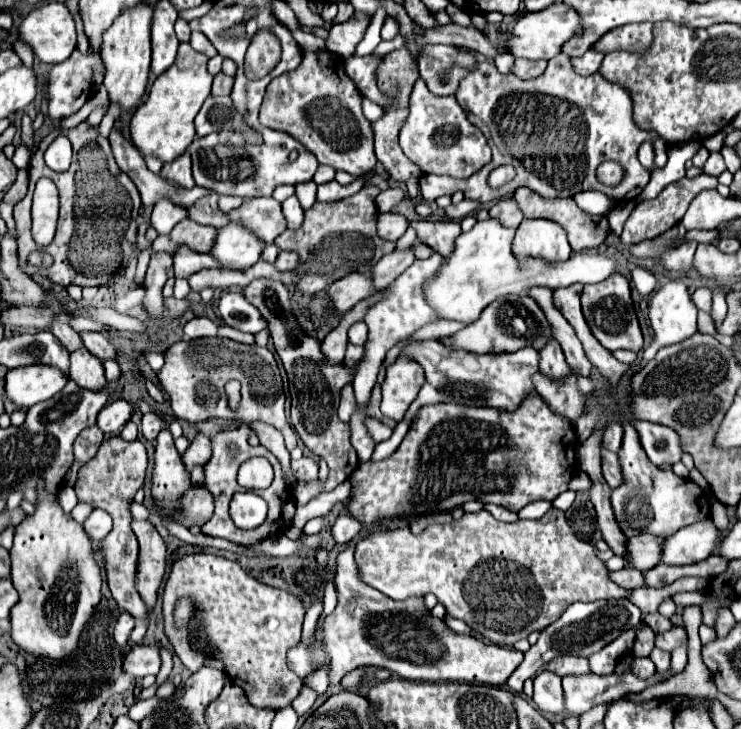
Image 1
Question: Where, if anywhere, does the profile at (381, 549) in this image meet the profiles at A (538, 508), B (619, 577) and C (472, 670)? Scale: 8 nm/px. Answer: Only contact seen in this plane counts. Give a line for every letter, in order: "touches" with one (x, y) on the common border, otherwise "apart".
A: touches (536, 519)
B: touches (617, 583)
C: touches (374, 587)

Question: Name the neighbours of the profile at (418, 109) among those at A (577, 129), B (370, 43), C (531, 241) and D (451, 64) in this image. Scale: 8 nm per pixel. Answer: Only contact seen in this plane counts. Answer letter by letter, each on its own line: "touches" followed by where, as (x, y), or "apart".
A: touches (472, 173)
B: apart
C: apart
D: touches (430, 91)

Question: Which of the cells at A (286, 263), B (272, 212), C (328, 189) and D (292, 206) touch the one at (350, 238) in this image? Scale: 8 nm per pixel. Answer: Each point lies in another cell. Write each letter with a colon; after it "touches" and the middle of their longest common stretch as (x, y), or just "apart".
A: touches (294, 252)
B: touches (279, 234)
C: touches (340, 199)
D: touches (300, 225)

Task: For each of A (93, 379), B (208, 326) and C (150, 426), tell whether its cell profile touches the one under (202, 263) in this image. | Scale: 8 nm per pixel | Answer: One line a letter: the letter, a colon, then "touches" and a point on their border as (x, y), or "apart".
A: apart
B: apart
C: apart

